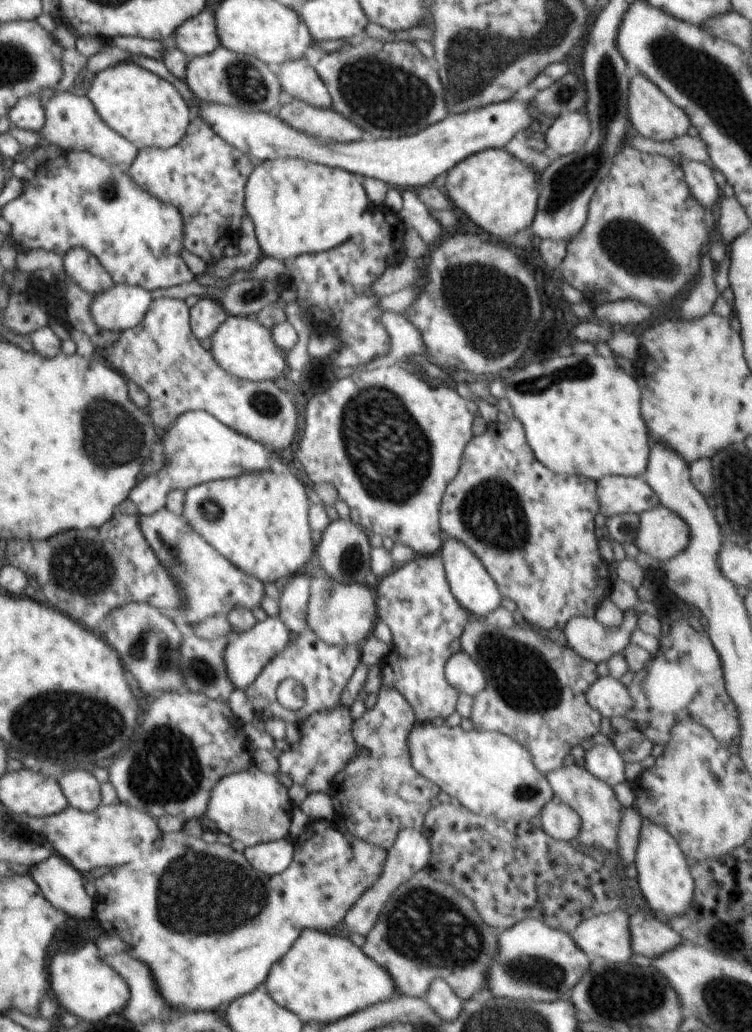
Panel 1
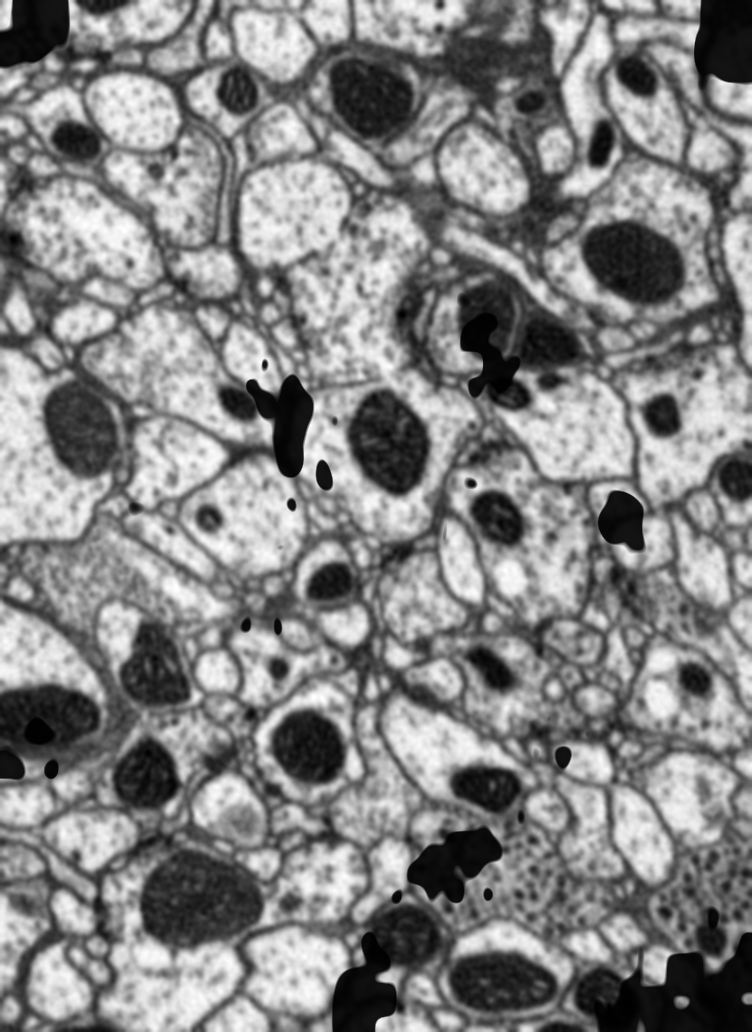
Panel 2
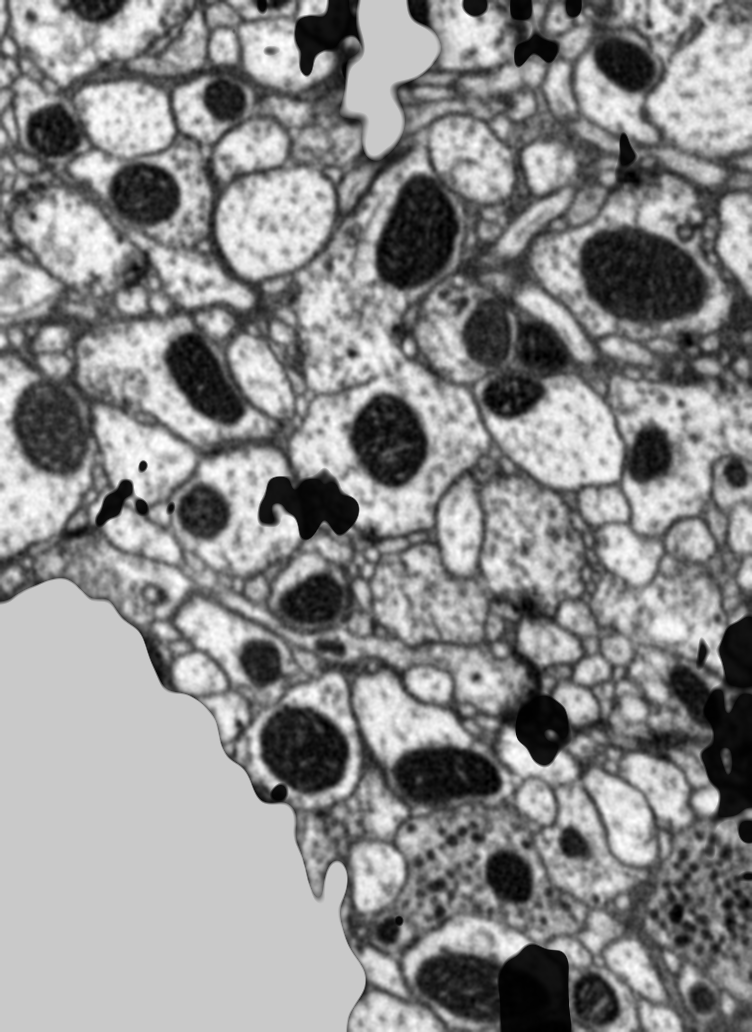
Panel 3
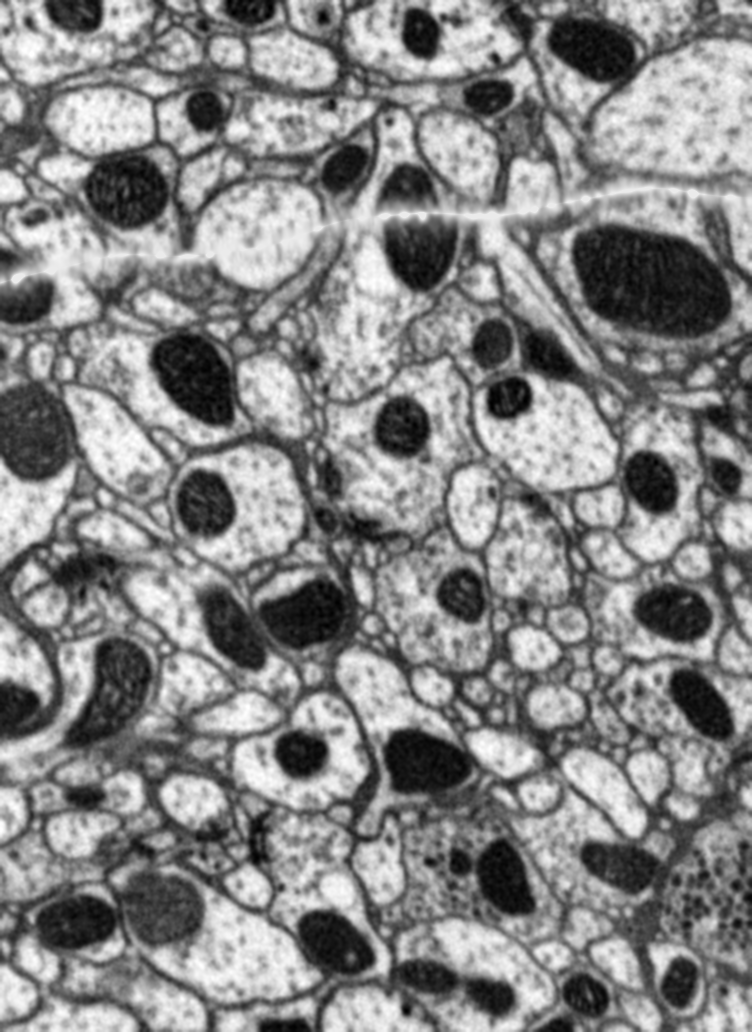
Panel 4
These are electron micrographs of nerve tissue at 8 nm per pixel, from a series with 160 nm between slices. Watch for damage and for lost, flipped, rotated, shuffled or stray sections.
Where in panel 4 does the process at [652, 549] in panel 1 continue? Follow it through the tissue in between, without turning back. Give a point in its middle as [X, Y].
[605, 551]

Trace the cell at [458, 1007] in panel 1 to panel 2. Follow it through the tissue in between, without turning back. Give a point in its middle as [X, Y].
[419, 987]

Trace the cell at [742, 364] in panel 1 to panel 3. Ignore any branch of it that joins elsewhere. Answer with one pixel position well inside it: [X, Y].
[675, 430]

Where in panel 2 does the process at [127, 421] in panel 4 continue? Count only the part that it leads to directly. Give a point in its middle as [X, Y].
[170, 457]

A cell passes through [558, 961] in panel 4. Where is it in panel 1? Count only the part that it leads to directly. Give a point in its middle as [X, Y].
[608, 936]

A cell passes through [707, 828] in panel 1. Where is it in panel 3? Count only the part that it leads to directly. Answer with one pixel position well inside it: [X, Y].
[668, 791]

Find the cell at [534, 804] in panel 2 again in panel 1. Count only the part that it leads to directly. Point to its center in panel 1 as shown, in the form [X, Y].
[558, 820]

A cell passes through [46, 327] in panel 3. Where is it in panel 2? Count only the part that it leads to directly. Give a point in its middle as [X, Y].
[77, 324]

